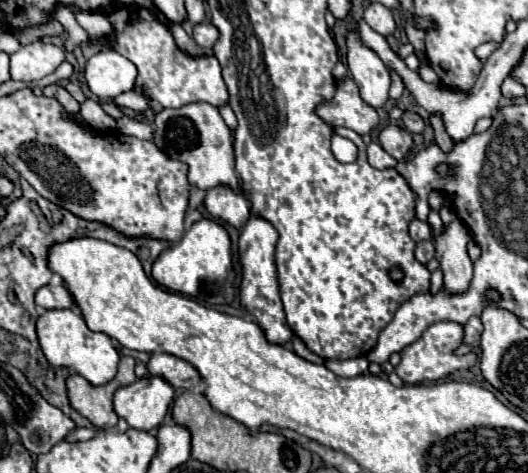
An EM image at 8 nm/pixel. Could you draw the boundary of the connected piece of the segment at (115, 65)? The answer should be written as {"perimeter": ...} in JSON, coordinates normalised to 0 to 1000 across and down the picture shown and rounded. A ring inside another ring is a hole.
{"perimeter":[[[193,101],[163,135],[163,173],[189,207],[220,207],[250,190],[258,161],[258,140],[216,101]]]}

